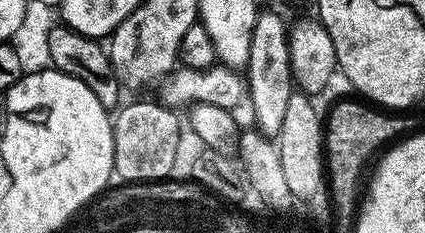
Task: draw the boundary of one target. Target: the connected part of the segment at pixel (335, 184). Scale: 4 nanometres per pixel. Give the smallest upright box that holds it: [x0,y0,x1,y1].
[325,99,408,211]

